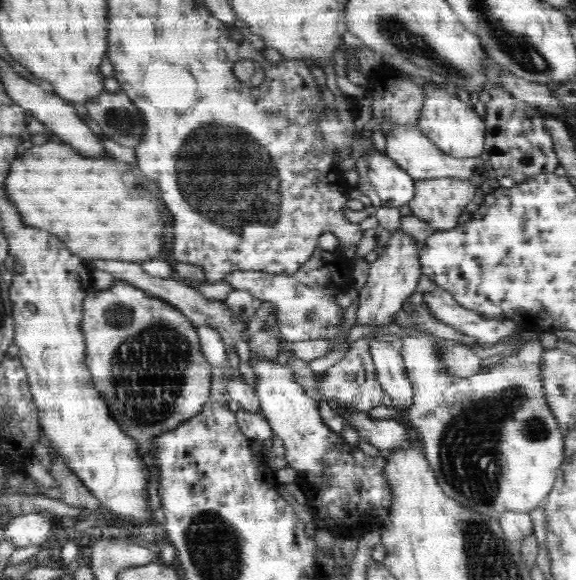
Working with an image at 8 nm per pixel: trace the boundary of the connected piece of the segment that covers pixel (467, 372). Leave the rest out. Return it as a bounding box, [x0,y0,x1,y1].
[439,339,481,378]

